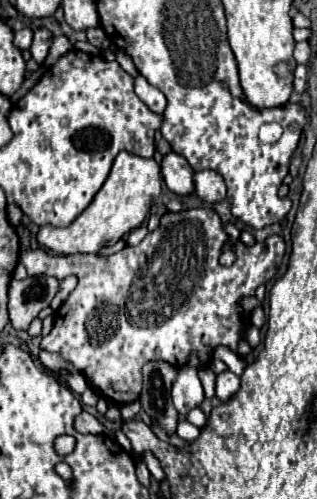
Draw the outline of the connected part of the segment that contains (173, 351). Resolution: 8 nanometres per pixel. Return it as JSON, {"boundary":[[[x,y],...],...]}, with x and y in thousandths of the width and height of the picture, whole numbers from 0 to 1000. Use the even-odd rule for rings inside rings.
{"boundary":[[[612,417],[517,429],[498,461],[467,469],[435,493],[397,493],[391,501],[334,517],[309,509],[164,513],[126,497],[82,501],[63,525],[95,553],[158,549],[183,561],[202,561],[221,549],[246,553],[246,573],[177,621],[170,657],[145,677],[132,677],[126,697],[189,709],[322,798],[347,802],[360,814],[391,814],[442,798],[448,733],[473,721],[517,721],[555,737],[574,737],[606,701],[625,701],[637,725],[656,721],[656,701],[675,693],[700,689],[744,701],[757,681],[751,669],[776,665],[782,657],[782,641],[751,613],[751,597],[801,593],[801,581],[871,549],[896,517],[896,481],[883,473],[852,473],[833,485],[808,485],[795,497],[751,485],[751,517],[726,537],[688,529],[713,481],[719,473],[688,429],[669,417]]]}

